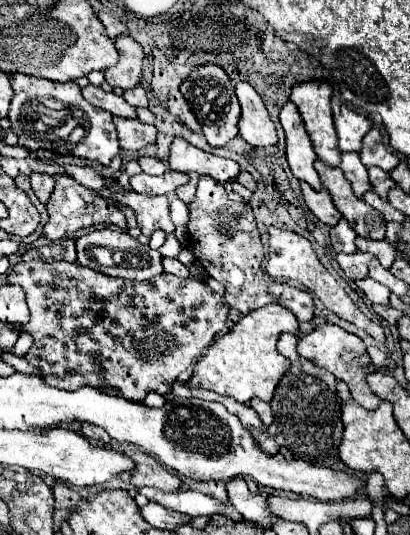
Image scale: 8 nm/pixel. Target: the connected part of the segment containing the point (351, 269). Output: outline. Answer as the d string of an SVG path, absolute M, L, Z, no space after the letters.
M354 252L354 254L336 254L336 262L340 264L342 272L350 280L362 280L368 276L368 262L372 260L370 254Z

